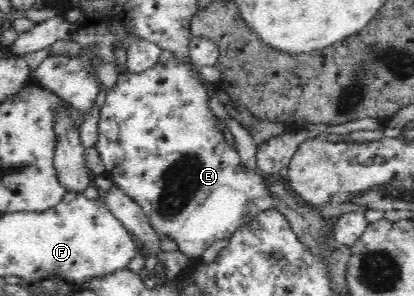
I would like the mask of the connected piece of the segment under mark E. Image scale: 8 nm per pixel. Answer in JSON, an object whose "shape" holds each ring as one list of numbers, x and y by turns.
{"shape":[[175,56,165,61,163,64,154,65,152,69,146,69,144,73,120,72,115,84,106,92,105,102,100,109,100,119,98,124,98,140,95,148,100,152,106,173,111,176,113,183,117,185,126,195,129,195,140,207,154,228,158,232,160,241,168,237,178,244,178,249,190,258,200,257,210,245,228,239,242,224,252,221,258,213,267,209,275,209,276,197,268,189,268,177,257,170,244,170,240,162,240,156,236,148,226,144,221,129,218,128,218,118,209,108,208,85,204,85,204,80,199,74,200,66,194,65,191,61,178,61]]}

